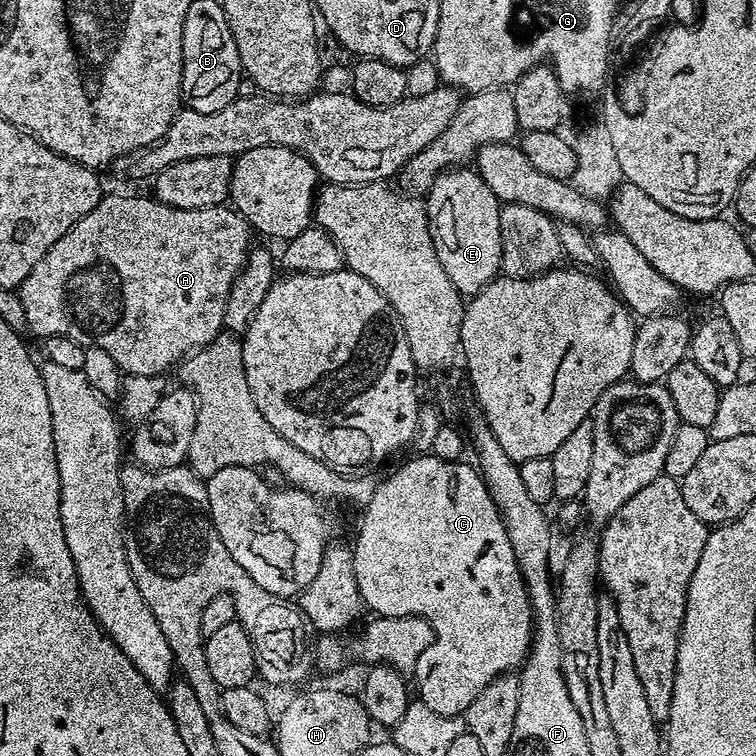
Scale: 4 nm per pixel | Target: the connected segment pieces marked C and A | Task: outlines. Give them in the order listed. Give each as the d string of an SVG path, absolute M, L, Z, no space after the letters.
M431 454L416 456L413 460L405 462L401 468L396 468L385 480L381 479L377 483L374 494L368 504L363 505L360 516L360 529L356 532L356 544L351 545L352 557L354 558L354 578L358 578L358 590L365 605L369 609L373 608L376 616L422 616L432 623L434 639L426 650L418 658L417 668L414 675L414 684L420 687L418 699L430 710L437 714L447 716L458 716L464 713L486 690L488 683L495 676L500 676L503 672L510 672L519 669L523 665L532 647L532 637L534 635L534 613L532 603L528 597L528 588L524 585L524 579L520 573L518 562L514 558L514 546L510 546L510 538L506 534L504 518L492 501L492 496L488 493L488 487L484 484L484 477L471 463L464 464L460 460L443 460Z
M105 195L50 250L46 250L44 257L26 274L26 278L20 283L18 289L22 310L26 312L28 332L37 332L40 338L49 336L61 336L62 338L74 338L74 342L85 346L91 346L98 350L106 350L114 362L118 362L121 373L132 375L156 375L167 373L167 368L179 365L180 361L189 354L201 349L205 344L219 335L224 328L224 315L226 314L226 298L230 298L230 286L234 278L243 266L246 253L253 243L253 229L249 228L247 220L231 206L216 204L212 208L199 208L198 210L182 210L174 206L166 206L161 200L148 196L108 196Z

